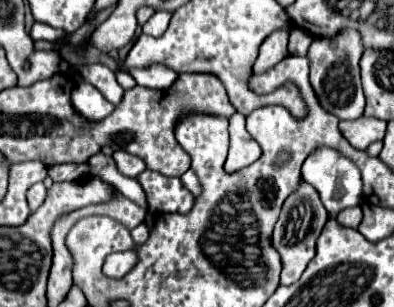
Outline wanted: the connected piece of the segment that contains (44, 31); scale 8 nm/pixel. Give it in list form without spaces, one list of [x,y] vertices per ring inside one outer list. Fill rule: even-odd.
[[[34,22],[32,30],[30,30],[30,38],[32,38],[32,40],[52,40],[52,42],[56,42],[56,40],[64,38],[64,32],[62,32],[62,30],[54,30],[54,28],[50,28],[50,26],[44,26],[44,24]]]

